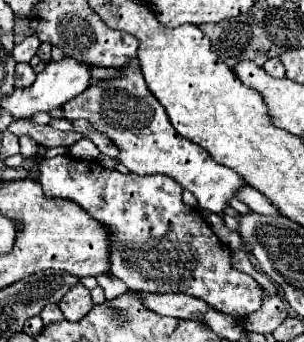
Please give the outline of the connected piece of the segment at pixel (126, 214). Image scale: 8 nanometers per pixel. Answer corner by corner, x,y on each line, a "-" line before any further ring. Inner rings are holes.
58,155
52,159
40,161
40,185
48,197
64,197
76,201
82,209
90,213
96,221
106,225
112,231
112,255
110,273
122,279
128,289
144,291
144,293
184,293
198,299
204,299
214,309
228,313
236,319
250,315
260,307
262,289
260,285
246,273
240,273
232,267
232,251
224,245
202,219
200,211
188,207
182,201
182,187
178,181
162,175
142,177
136,173
120,173
116,169
106,169
100,163
74,159
66,155

